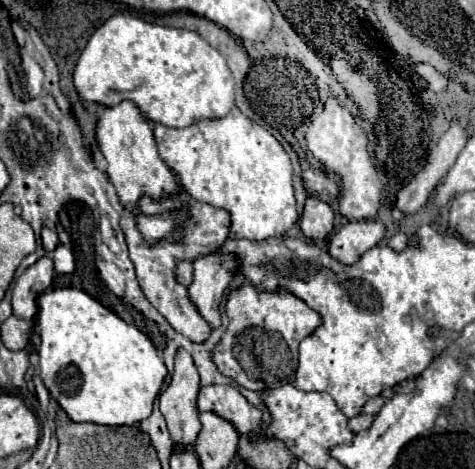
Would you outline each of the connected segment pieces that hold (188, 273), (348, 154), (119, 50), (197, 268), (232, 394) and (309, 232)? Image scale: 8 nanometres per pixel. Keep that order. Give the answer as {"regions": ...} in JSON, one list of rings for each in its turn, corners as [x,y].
{"regions":[[[[184,260],[184,262],[178,264],[178,268],[176,268],[176,280],[186,284],[186,286],[188,286],[188,282],[192,282],[192,262]]],[[[328,96],[324,102],[324,110],[316,116],[312,116],[312,122],[306,130],[306,144],[308,150],[312,152],[312,156],[332,174],[336,174],[342,182],[340,188],[340,214],[348,220],[374,220],[380,212],[380,202],[382,202],[382,182],[378,178],[376,166],[372,162],[372,156],[368,152],[368,136],[364,132],[364,128],[358,124],[354,110],[358,110],[356,104],[352,104],[346,96],[346,102],[342,102],[342,98],[338,96]]],[[[129,12],[108,18],[88,40],[74,68],[74,86],[88,102],[114,106],[122,100],[132,100],[144,116],[156,124],[186,128],[202,118],[220,118],[234,108],[234,80],[226,58],[192,30],[160,26],[146,22]]],[[[220,250],[194,260],[194,282],[188,286],[188,292],[192,302],[212,328],[220,324],[218,306],[236,272],[238,262],[240,260],[236,258],[236,254],[224,254]]],[[[228,384],[202,386],[198,394],[200,412],[216,412],[218,416],[230,420],[240,434],[260,434],[262,412],[252,406],[238,388]]],[[[308,198],[302,220],[300,220],[300,228],[304,236],[314,242],[326,240],[326,236],[332,232],[332,226],[334,226],[332,208],[318,198]]]]}

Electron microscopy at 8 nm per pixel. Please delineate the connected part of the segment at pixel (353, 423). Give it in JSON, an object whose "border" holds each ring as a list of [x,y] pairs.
{"border":[[[360,414],[360,416],[354,416],[354,418],[348,418],[348,426],[350,426],[352,432],[358,432],[358,430],[364,430],[366,426],[370,426],[372,418],[374,418],[374,416],[364,416],[364,414]]]}

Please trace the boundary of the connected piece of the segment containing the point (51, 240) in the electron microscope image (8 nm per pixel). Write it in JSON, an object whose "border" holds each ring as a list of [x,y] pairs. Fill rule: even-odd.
{"border":[[[44,226],[44,228],[42,228],[42,244],[44,244],[44,250],[46,250],[48,254],[54,252],[56,246],[58,246],[58,236],[56,236],[56,232]]]}

